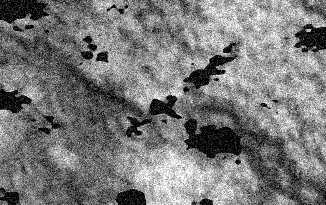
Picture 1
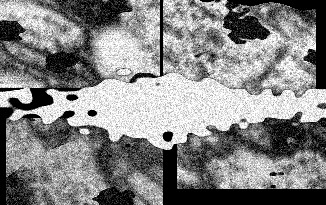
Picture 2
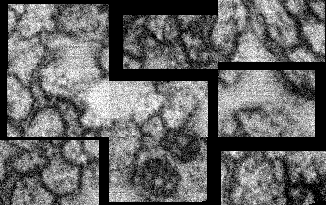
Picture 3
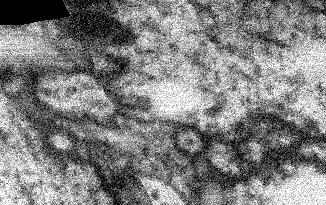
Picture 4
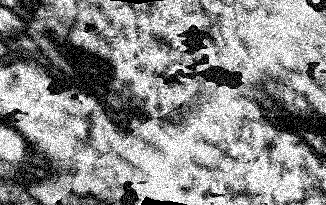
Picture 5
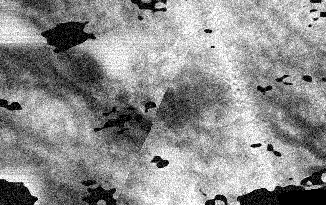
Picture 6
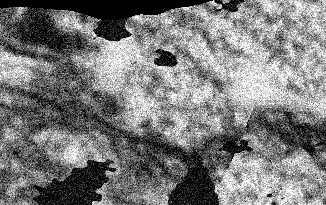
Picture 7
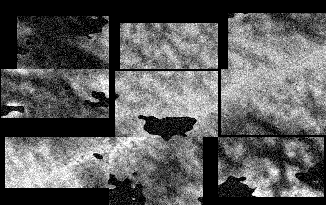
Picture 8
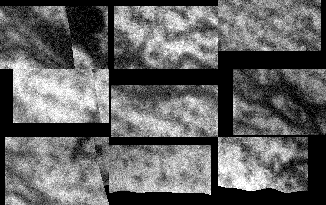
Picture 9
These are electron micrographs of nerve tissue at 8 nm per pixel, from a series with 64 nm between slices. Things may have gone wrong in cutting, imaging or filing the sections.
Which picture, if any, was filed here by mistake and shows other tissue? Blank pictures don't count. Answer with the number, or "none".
3

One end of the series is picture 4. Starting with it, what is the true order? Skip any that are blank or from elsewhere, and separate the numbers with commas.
4, 8, 2, 1, 7, 6, 5, 9

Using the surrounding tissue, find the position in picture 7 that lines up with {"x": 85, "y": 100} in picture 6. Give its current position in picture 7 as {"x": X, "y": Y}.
{"x": 109, "y": 131}

